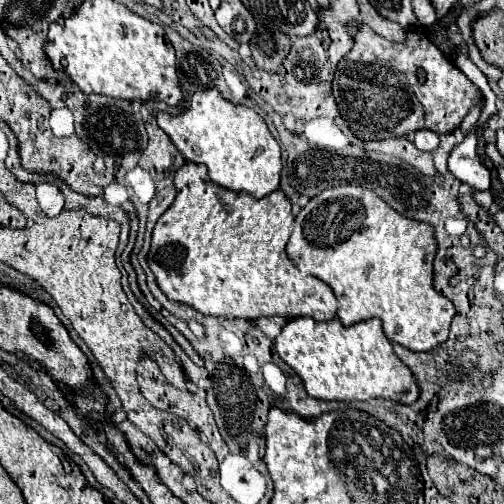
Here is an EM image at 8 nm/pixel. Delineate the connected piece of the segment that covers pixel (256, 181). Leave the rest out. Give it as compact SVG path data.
M218 91L194 93L192 105L182 115L160 111L156 115L160 129L172 139L186 161L208 167L208 177L220 187L232 191L246 191L252 197L266 197L278 189L280 183L280 145L268 131L264 119L244 105L226 101Z

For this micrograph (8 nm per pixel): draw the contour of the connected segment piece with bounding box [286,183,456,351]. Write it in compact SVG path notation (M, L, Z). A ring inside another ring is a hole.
M357 183L325 189L312 197L294 219L294 231L286 245L288 259L304 273L322 279L330 285L338 299L338 319L342 325L358 323L370 317L382 321L384 335L392 343L400 343L410 351L432 351L448 339L454 305L432 287L432 261L436 241L432 227L426 223L396 215L372 189Z

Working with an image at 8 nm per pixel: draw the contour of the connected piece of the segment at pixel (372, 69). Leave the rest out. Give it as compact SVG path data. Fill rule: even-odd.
M362 25L354 35L352 51L338 63L338 69L334 73L332 93L342 119L362 141L406 137L420 129L428 129L434 133L452 133L458 129L458 125L470 113L472 107L484 107L482 91L458 67L454 67L452 62L440 53L436 45L432 45L426 39L422 29L408 31L408 39L404 43L392 43L376 35L370 27ZM420 69L424 69L428 77L426 75L420 77Z

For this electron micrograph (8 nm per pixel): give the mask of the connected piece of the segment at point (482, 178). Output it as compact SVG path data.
M472 131L462 143L458 143L448 157L448 171L460 181L470 185L474 191L488 191L490 171L484 167L476 151L476 133Z

